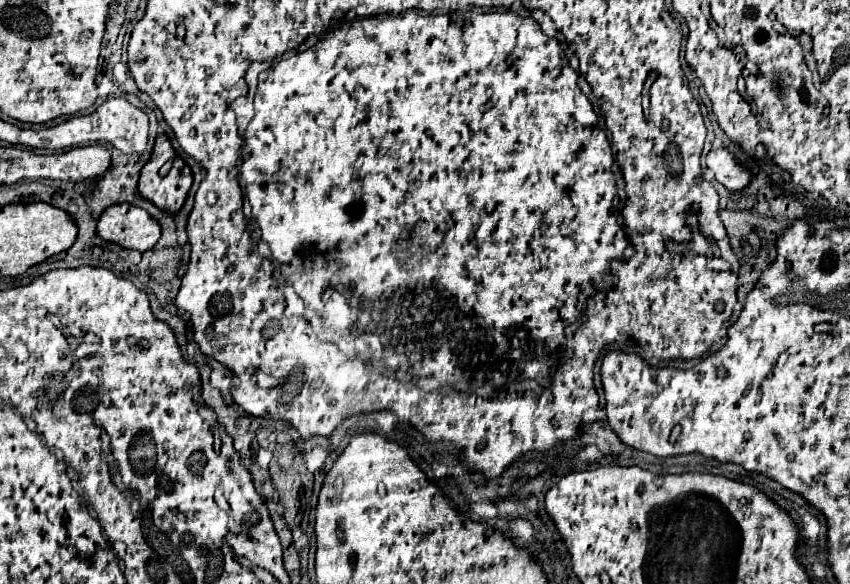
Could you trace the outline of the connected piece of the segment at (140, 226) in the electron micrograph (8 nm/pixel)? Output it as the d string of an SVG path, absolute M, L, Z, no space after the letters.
M115 204L101 214L97 234L125 250L145 252L157 244L161 228L145 210L131 204Z

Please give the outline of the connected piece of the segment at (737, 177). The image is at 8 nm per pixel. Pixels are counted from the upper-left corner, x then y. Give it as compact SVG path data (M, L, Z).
M725 148L709 152L707 168L713 172L715 180L729 190L741 190L749 184L749 172L741 164L737 164L735 156Z

